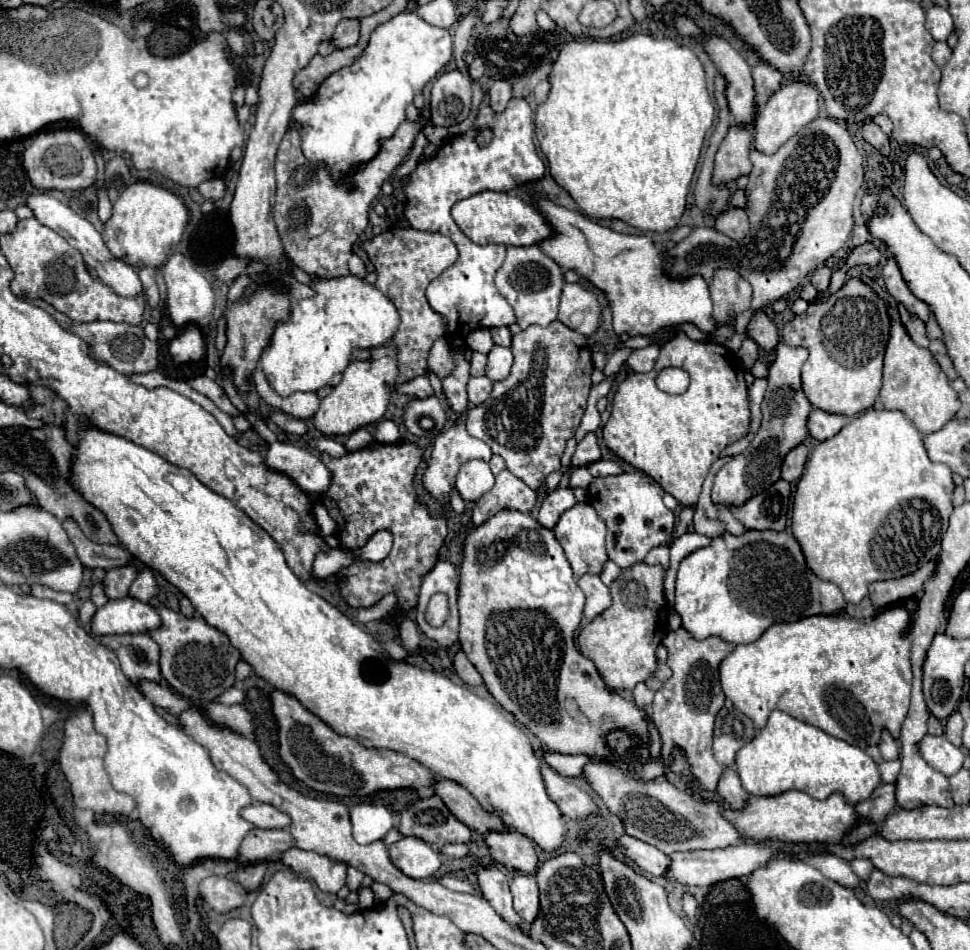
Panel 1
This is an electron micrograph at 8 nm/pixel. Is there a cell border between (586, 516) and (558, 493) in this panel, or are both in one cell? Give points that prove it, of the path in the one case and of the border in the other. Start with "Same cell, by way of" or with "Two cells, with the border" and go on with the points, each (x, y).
Two cells, with the border (552, 529), (563, 515), (563, 512), (566, 512), (578, 503)

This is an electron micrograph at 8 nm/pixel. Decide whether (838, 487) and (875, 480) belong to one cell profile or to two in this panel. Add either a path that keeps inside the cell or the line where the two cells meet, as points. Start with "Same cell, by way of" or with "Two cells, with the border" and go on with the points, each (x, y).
Same cell, by way of (842, 487)

